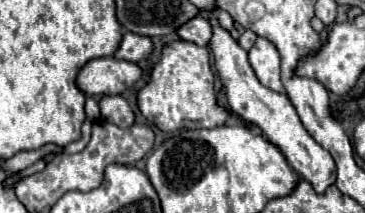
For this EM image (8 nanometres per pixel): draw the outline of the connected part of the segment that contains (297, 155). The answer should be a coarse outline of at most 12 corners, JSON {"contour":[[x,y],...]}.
{"contour":[[211,20],[209,48],[231,112],[257,124],[323,194],[333,156],[285,94],[257,80],[247,52]]}

